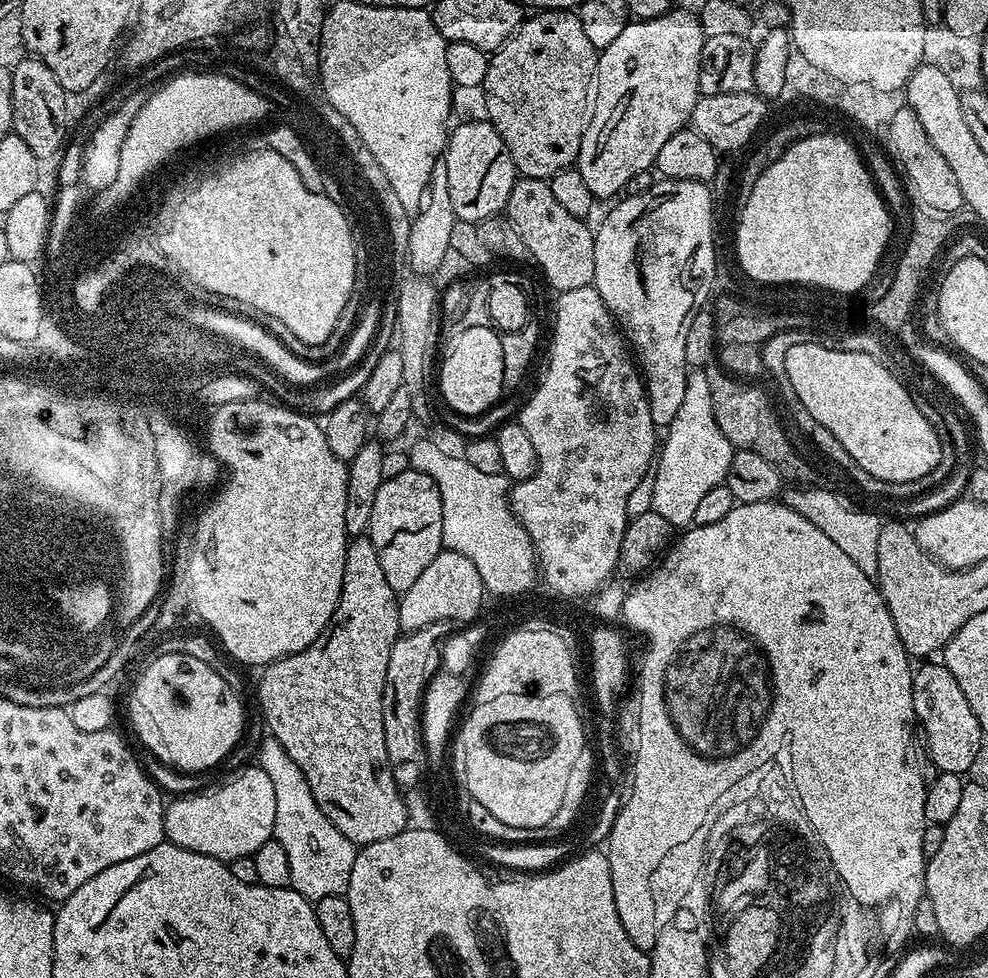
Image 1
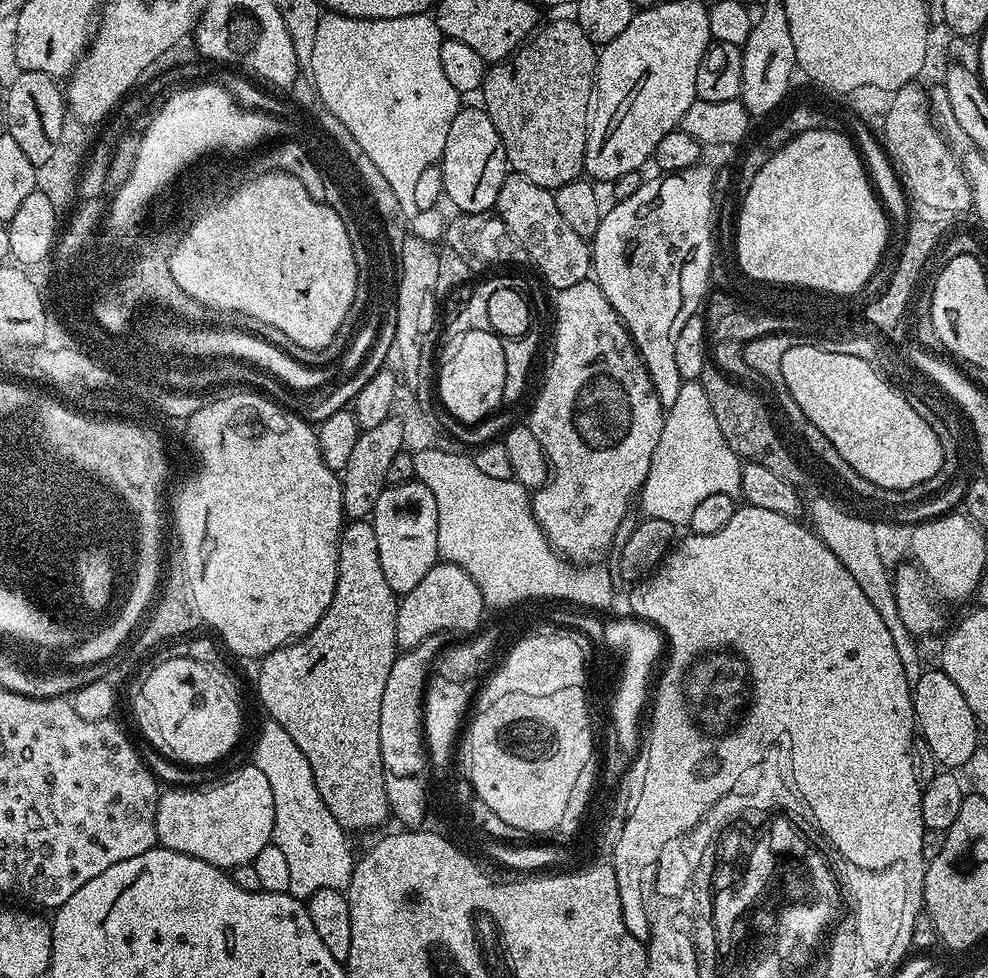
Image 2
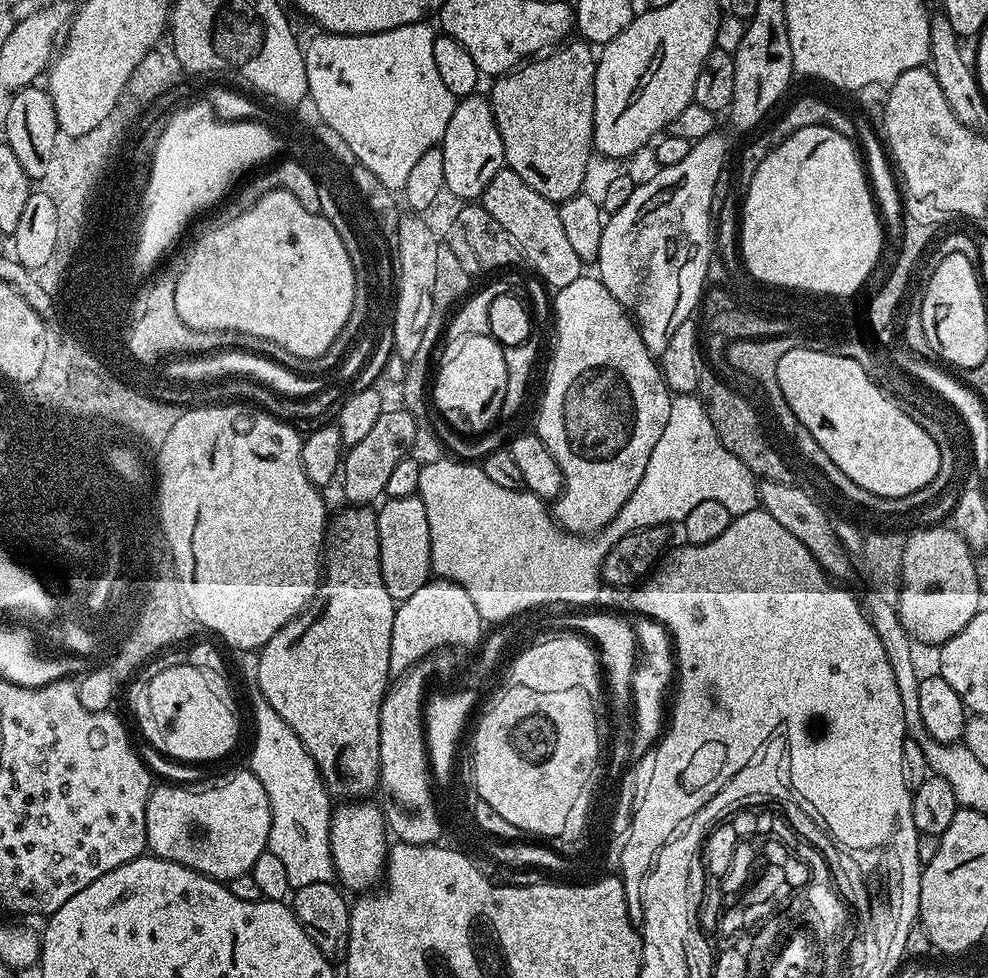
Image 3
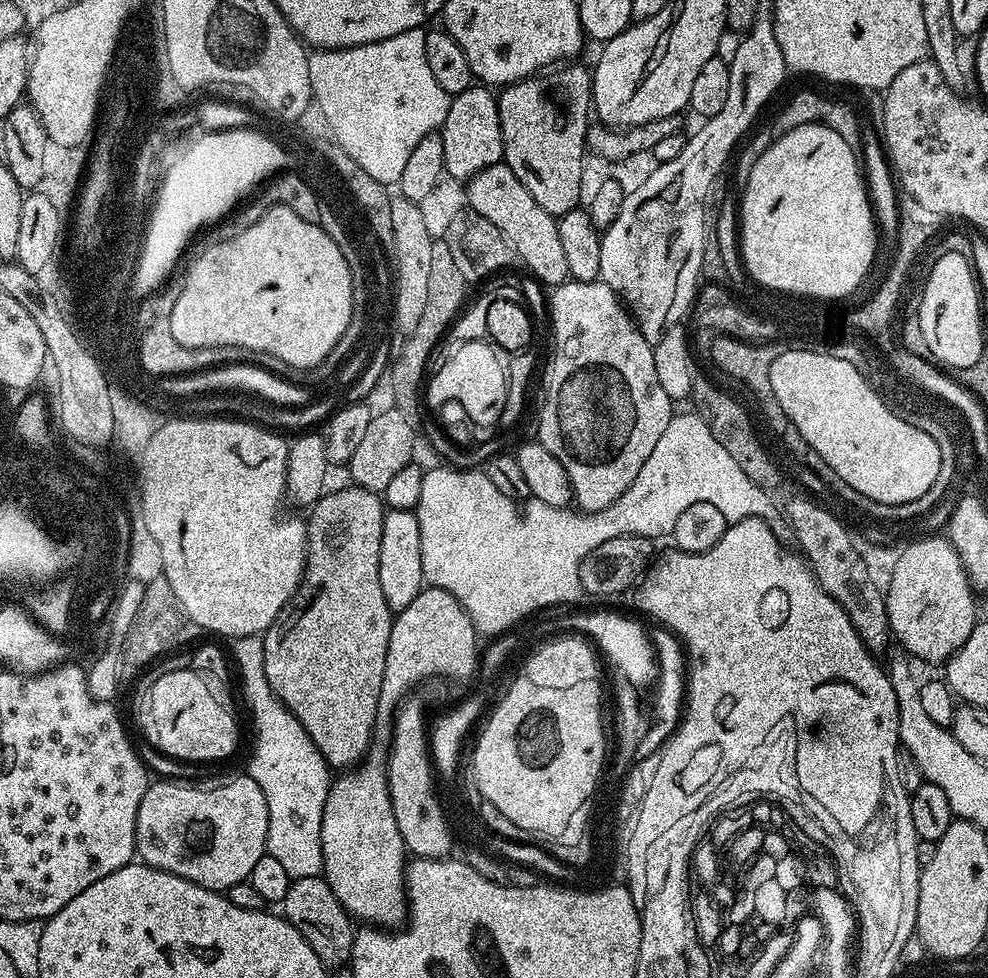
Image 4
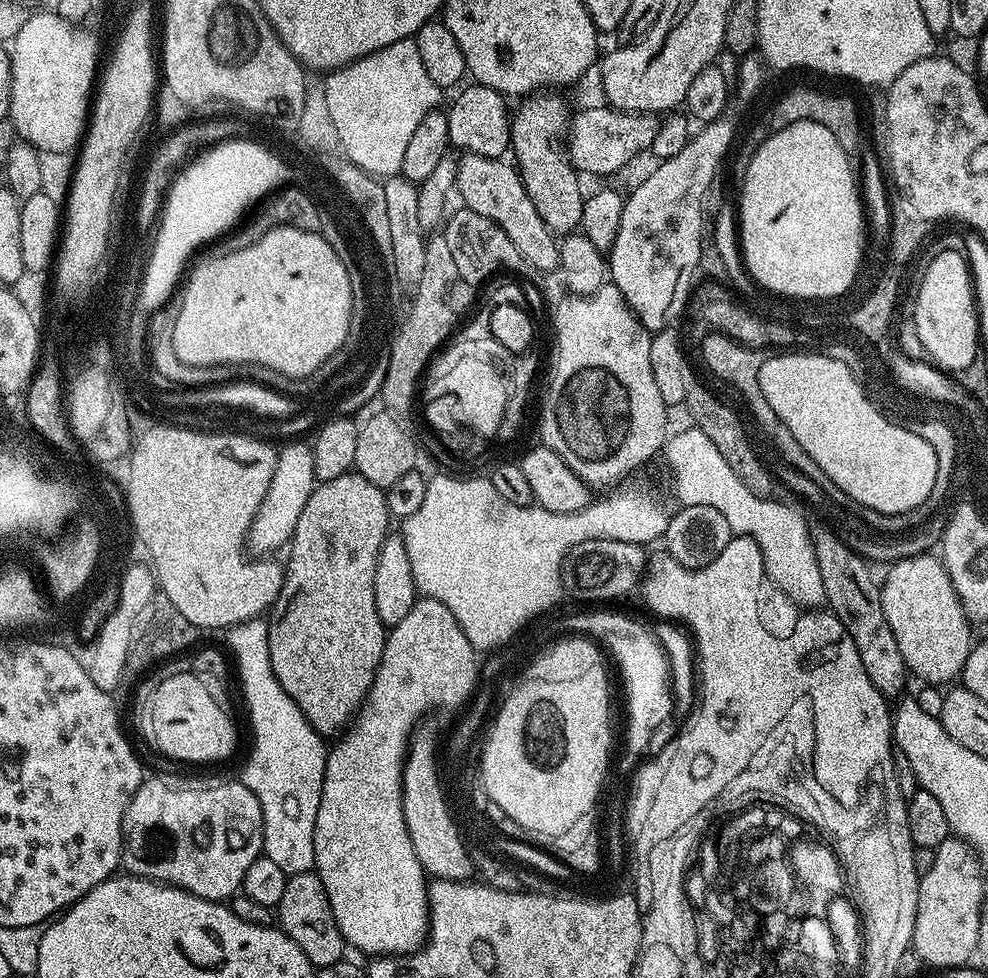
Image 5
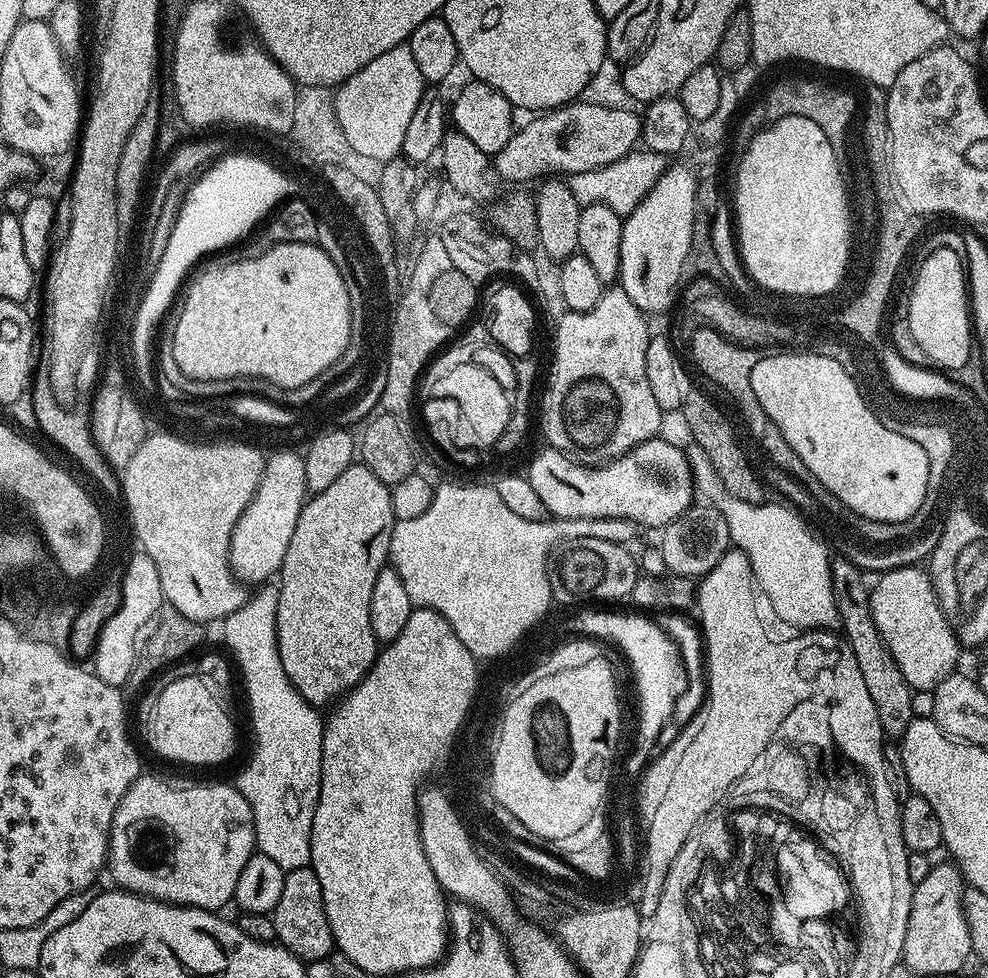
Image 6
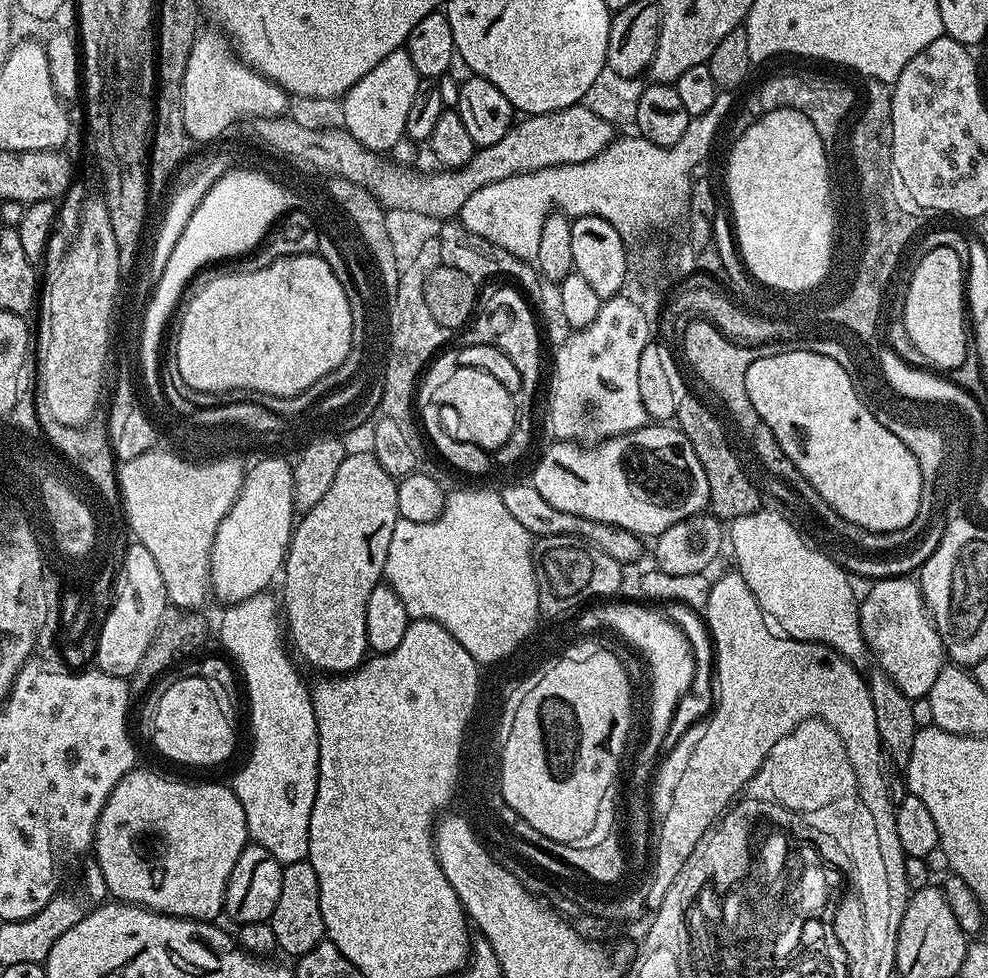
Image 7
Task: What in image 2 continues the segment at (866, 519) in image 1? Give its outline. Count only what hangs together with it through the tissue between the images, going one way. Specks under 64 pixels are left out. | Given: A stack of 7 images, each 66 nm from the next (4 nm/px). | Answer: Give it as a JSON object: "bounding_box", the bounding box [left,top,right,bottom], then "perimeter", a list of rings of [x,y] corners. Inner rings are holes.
{"bounding_box":[806,496,922,682],"perimeter":[[[824,496],[818,497],[809,508],[807,505],[806,516],[807,512],[809,516],[807,519],[816,535],[838,557],[842,566],[846,566],[846,570],[850,570],[850,574],[858,582],[858,586],[862,586],[866,598],[870,598],[874,610],[878,610],[878,614],[882,614],[882,622],[886,622],[886,630],[890,630],[890,638],[894,638],[894,646],[898,646],[898,658],[902,658],[902,670],[906,670],[909,681],[915,682],[922,671],[920,652],[916,649],[918,640],[906,630],[906,626],[902,626],[902,618],[898,618],[898,604],[892,589],[892,576],[890,570],[885,567],[878,556],[873,521],[871,519],[863,520],[862,517],[855,516],[854,513],[847,512],[844,508],[839,508],[834,501],[827,500]]]}

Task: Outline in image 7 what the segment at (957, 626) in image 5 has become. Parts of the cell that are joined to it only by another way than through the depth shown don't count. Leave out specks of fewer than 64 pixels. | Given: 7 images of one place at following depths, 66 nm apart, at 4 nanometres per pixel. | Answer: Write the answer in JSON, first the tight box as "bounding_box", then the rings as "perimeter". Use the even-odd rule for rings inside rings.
{"bounding_box":[859,576,946,700],"perimeter":[[[905,576],[877,579],[872,589],[859,601],[860,629],[864,635],[864,643],[868,645],[869,653],[878,663],[879,671],[886,673],[892,679],[894,686],[906,694],[908,700],[923,700],[928,695],[930,686],[934,686],[934,678],[938,678],[938,670],[946,663],[944,643],[938,634],[936,624],[932,621],[928,607],[924,604],[924,595],[915,579]]]}

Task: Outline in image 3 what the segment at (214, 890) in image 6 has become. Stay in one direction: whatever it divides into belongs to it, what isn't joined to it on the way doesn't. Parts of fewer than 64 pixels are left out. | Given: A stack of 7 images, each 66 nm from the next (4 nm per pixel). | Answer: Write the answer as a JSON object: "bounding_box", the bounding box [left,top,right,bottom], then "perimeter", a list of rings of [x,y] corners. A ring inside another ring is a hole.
{"bounding_box":[146,770,272,882],"perimeter":[[[251,770],[236,772],[225,782],[225,784],[216,784],[213,788],[200,788],[197,792],[192,788],[175,788],[172,784],[166,785],[165,788],[156,786],[153,787],[152,792],[148,795],[148,801],[146,802],[147,851],[151,853],[151,855],[160,856],[164,860],[169,860],[170,862],[178,862],[182,866],[186,866],[198,874],[208,876],[211,880],[218,880],[221,882],[227,882],[234,878],[238,878],[239,876],[247,876],[251,873],[254,862],[258,862],[258,858],[267,849],[271,825],[272,811],[270,810],[270,798],[266,798],[266,790],[262,790],[262,782],[258,782],[258,778]]]}

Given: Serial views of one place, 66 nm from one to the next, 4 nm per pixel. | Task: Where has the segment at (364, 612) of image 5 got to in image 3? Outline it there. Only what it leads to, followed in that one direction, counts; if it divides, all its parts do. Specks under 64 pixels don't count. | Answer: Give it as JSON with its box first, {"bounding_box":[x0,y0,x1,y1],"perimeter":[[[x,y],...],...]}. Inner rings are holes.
{"bounding_box":[255,506,397,798],"perimeter":[[[344,506],[340,513],[333,515],[326,525],[324,533],[324,550],[322,553],[322,583],[318,589],[318,605],[320,613],[307,624],[304,618],[297,618],[286,622],[270,642],[266,642],[264,647],[259,649],[259,662],[257,680],[255,687],[260,688],[259,695],[298,734],[302,746],[314,758],[318,766],[320,776],[324,784],[328,787],[329,793],[333,797],[340,798],[368,798],[372,791],[377,791],[380,783],[380,711],[384,701],[384,693],[390,687],[390,677],[393,675],[390,670],[390,634],[394,634],[394,614],[396,613],[397,601],[390,598],[390,593],[386,591],[386,582],[382,582],[382,566],[380,565],[380,539],[378,538],[378,522],[376,512],[368,506]]]}

